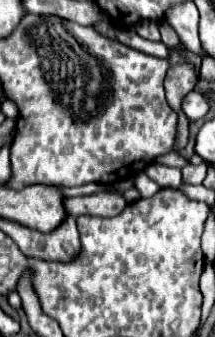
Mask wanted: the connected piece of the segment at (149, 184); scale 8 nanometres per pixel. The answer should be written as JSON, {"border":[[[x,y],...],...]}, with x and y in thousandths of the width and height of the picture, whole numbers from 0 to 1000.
{"border":[[[656,510],[656,516],[628,528],[628,558],[647,564],[656,582],[712,582],[740,552],[730,552],[712,534],[693,534],[674,510]]]}

